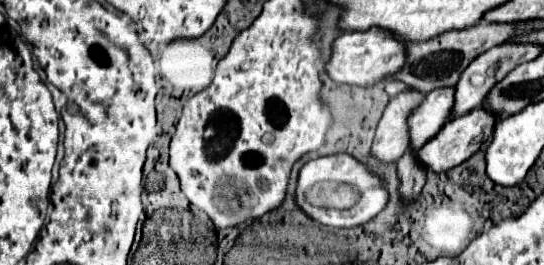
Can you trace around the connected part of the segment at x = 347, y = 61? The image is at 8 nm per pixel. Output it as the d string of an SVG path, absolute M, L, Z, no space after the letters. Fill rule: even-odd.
M387 30L345 32L331 44L331 58L325 64L329 78L337 84L373 86L383 82L391 72L397 72L405 62L405 42L395 40Z

